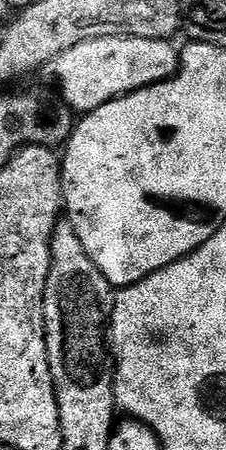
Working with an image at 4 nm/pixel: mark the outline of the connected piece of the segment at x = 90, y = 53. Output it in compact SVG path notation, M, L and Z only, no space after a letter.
M101 36L85 40L69 48L69 52L61 52L61 56L50 63L49 72L59 81L58 93L62 101L76 115L82 116L109 104L114 98L172 78L179 69L180 51L171 45L165 38L145 40L129 36Z

